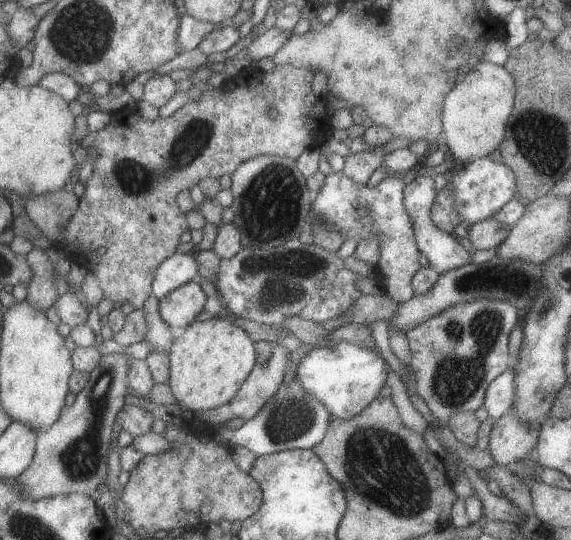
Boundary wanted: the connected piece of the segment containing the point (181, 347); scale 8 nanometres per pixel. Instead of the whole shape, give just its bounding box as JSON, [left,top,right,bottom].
[168,316,257,411]

